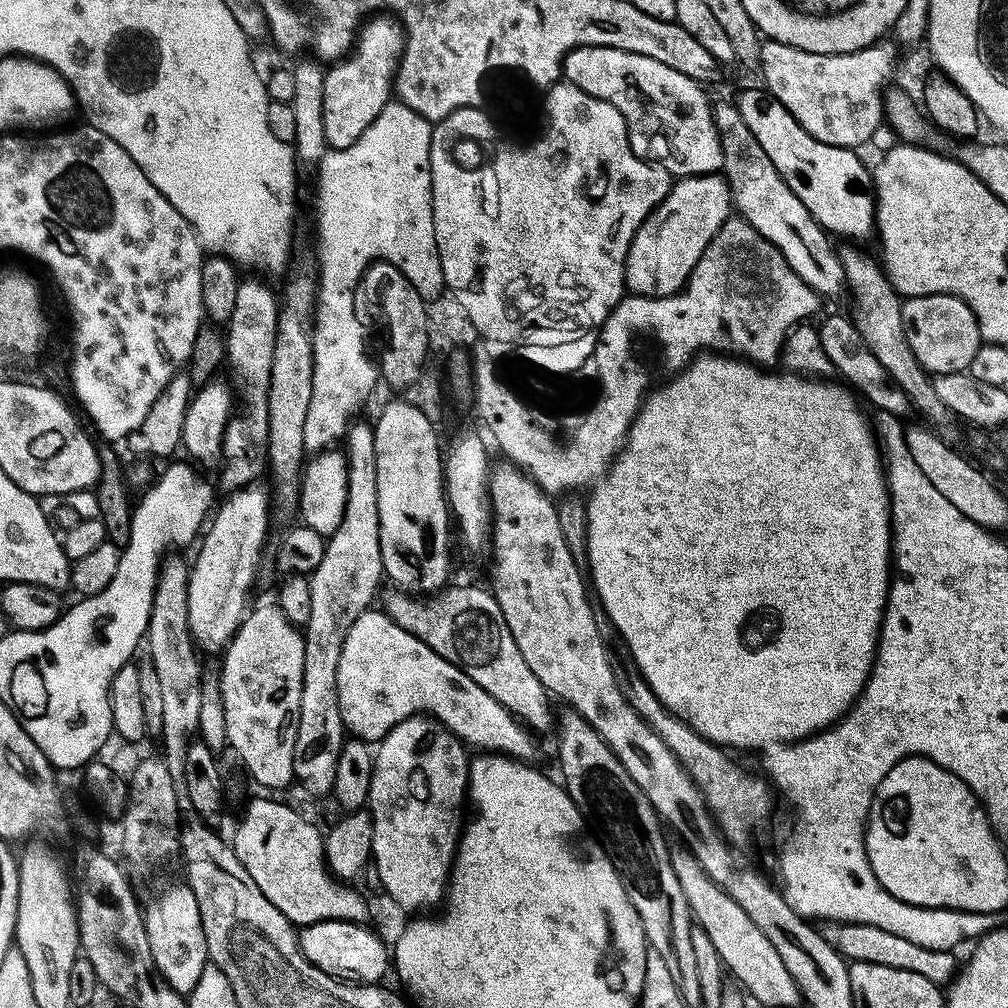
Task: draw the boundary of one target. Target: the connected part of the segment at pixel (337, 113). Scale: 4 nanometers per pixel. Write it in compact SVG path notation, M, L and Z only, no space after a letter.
M376 14L365 19L354 41L354 51L343 60L333 63L324 73L322 86L322 127L326 129L326 142L329 149L335 150L354 146L366 130L382 114L382 110L394 96L394 77L398 61L404 56L404 26L392 14Z

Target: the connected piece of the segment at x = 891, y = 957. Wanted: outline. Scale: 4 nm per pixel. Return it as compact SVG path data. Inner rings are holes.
M825 921L819 929L830 946L850 962L868 961L871 964L893 966L894 969L910 970L941 986L951 983L958 972L956 954L953 951L932 951L926 947L916 946L914 942L909 942L896 934L887 933L886 930L876 926Z

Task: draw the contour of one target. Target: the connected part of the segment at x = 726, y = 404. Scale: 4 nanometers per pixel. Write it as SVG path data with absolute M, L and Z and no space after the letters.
M728 354L697 356L684 371L661 383L661 388L657 387L645 399L628 430L624 447L608 471L592 482L588 490L590 496L586 498L587 571L591 587L594 592L596 587L600 595L599 607L610 614L611 627L617 628L621 638L628 643L636 659L633 660L635 667L648 680L660 701L705 740L728 750L772 750L806 740L837 723L849 711L847 708L857 703L859 692L865 691L872 674L890 587L890 545L894 525L889 491L885 473L879 463L876 465L878 444L873 429L868 429L856 405L857 397L839 383L823 384L820 378L772 371L776 370L765 370Z

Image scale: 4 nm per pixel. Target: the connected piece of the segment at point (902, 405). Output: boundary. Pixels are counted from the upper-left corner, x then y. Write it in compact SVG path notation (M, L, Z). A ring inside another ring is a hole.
M847 315L826 317L821 324L818 324L818 331L824 356L832 363L835 375L841 376L841 378L839 377L841 381L849 380L849 382L844 382L851 385L861 397L864 395L874 407L889 412L892 415L889 417L904 418L900 416L910 412L908 396L895 382L888 378L882 362L878 362L878 358L874 358L870 346L866 346L862 334L858 334L856 325L852 323Z

